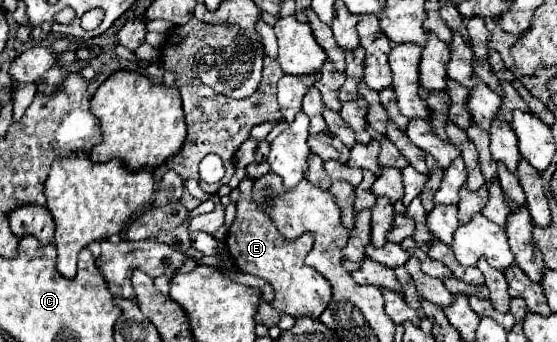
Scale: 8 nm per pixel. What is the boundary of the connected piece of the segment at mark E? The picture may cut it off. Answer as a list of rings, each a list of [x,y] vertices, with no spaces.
[[[244,178],[238,186],[240,188],[238,212],[236,212],[234,224],[228,230],[226,246],[228,246],[230,258],[242,272],[264,278],[274,288],[276,298],[270,304],[268,302],[260,304],[260,308],[256,312],[256,324],[276,326],[280,316],[284,316],[284,314],[288,314],[292,318],[302,318],[302,316],[318,318],[330,302],[332,288],[322,274],[318,274],[316,270],[312,270],[310,266],[304,264],[306,254],[314,246],[314,236],[302,234],[298,240],[282,238],[282,234],[272,224],[270,216],[264,210],[260,210],[260,206],[252,200],[252,186],[254,186],[254,182],[250,178]]]

